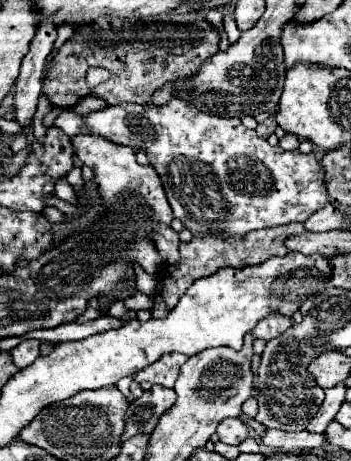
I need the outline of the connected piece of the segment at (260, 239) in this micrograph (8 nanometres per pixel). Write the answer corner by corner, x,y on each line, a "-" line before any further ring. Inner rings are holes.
299,223
299,225
281,225
275,229
257,229
257,231
249,231
243,237
235,237
235,235
193,237
189,243
179,245
181,257
175,265
163,263
161,269
157,271
159,291
155,295
159,295
165,303
165,307
171,311
177,305
177,301
181,299
181,295
185,293
185,289
189,289
193,285
193,281
197,281
201,277
209,277
211,273
217,273
219,269
225,269
225,267
243,269
247,265
261,265
271,257
283,257
287,253
283,241
289,235
299,235
303,231
305,231
305,227
303,227
303,223

